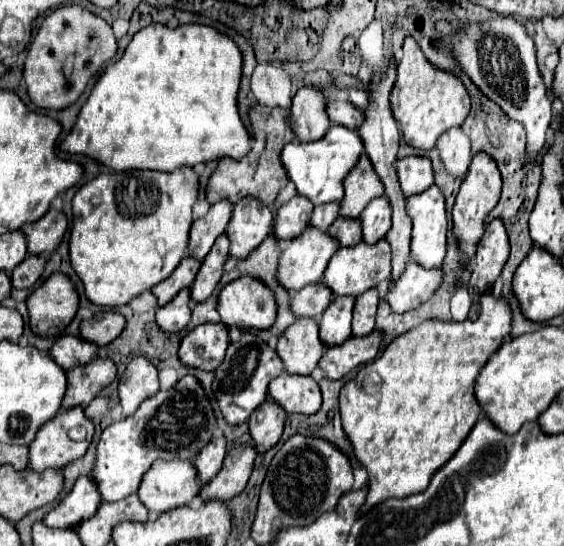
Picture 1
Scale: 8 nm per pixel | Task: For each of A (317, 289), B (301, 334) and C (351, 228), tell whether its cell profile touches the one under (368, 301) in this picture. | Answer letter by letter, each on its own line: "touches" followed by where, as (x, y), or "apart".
A: apart
B: apart
C: apart

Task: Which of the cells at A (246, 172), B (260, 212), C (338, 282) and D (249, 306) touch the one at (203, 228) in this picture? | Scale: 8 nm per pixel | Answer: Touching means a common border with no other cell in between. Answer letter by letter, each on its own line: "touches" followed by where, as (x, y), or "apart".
A: touches (223, 199)
B: touches (230, 218)
C: apart
D: apart

